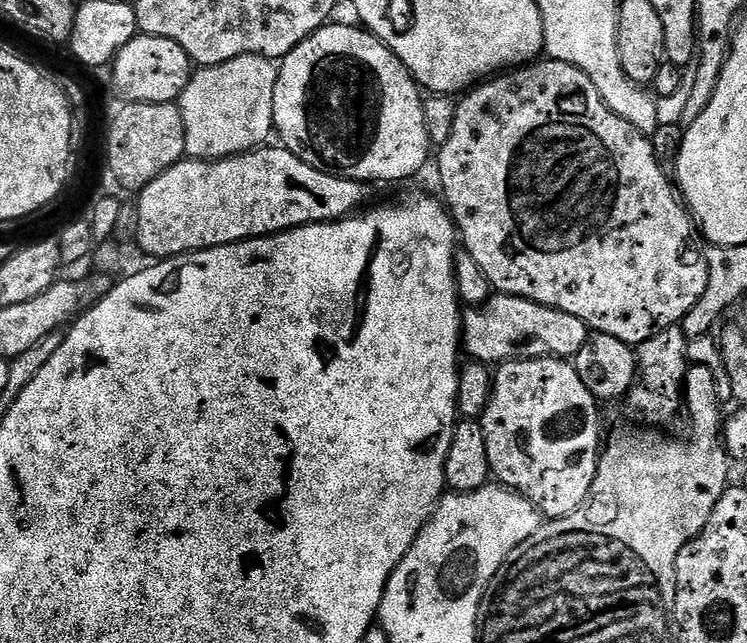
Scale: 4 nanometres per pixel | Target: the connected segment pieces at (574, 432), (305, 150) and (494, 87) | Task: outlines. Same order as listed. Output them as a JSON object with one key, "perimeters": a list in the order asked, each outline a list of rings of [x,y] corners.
{"perimeters":[[[[558,356],[509,360],[497,367],[492,397],[478,423],[486,438],[486,458],[491,475],[505,488],[524,496],[545,517],[569,516],[590,494],[596,464],[602,451],[600,408],[596,396],[578,378],[575,363]]],[[[329,22],[320,28],[310,38],[306,38],[290,54],[279,61],[276,73],[276,85],[274,86],[274,132],[279,143],[293,152],[302,162],[322,170],[326,174],[334,174],[342,178],[359,180],[361,182],[373,182],[372,180],[408,180],[416,176],[424,168],[428,160],[430,145],[426,134],[426,118],[424,117],[424,102],[422,89],[416,83],[416,77],[408,71],[408,67],[402,63],[393,52],[389,50],[378,37],[363,27],[351,28],[348,24],[336,24]]],[[[537,59],[535,62],[505,71],[495,78],[485,79],[459,97],[454,114],[454,127],[449,140],[440,147],[436,168],[440,171],[440,188],[444,191],[443,203],[452,214],[456,231],[462,241],[463,251],[473,256],[482,266],[482,274],[490,278],[493,289],[506,296],[517,296],[574,314],[592,332],[610,334],[622,342],[639,346],[654,334],[667,328],[675,328],[694,310],[694,306],[706,294],[708,285],[707,259],[696,249],[692,241],[694,217],[678,195],[673,181],[664,173],[656,152],[645,133],[640,132],[626,118],[618,118],[610,106],[598,94],[594,82],[574,66],[561,60]]]]}

